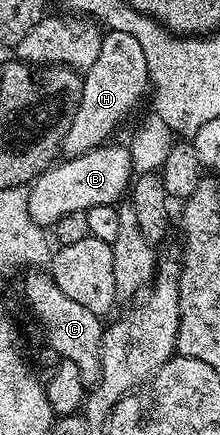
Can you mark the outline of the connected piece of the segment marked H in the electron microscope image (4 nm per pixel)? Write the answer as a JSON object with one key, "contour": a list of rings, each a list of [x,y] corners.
{"contour":[[[113,29],[104,33],[102,51],[98,51],[98,59],[94,67],[83,74],[82,103],[78,103],[78,111],[74,111],[74,123],[70,123],[70,131],[66,131],[62,153],[65,158],[80,157],[91,149],[99,149],[109,140],[108,137],[128,116],[132,108],[145,99],[150,89],[148,80],[148,64],[146,51],[142,51],[138,39],[134,35],[126,35],[126,31]]]}

